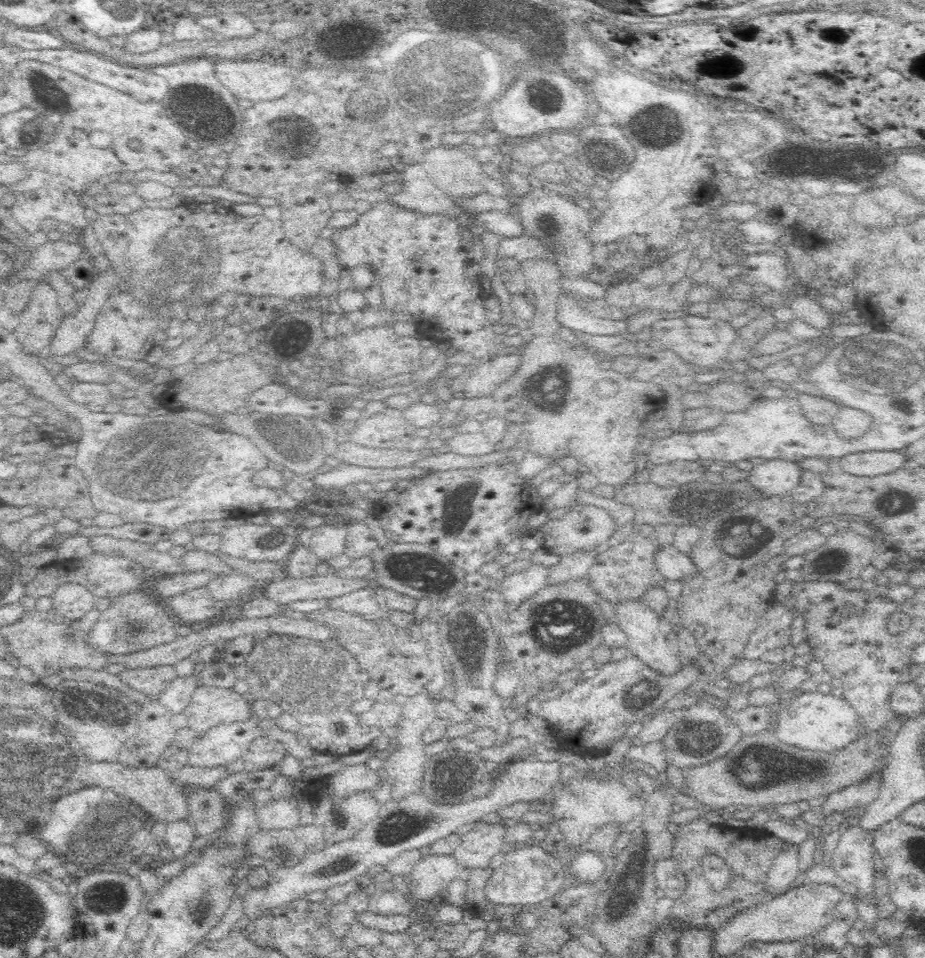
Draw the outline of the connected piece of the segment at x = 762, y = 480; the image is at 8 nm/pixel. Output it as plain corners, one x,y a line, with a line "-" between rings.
768,460
752,468
748,482
758,488
764,496
790,492
800,484
800,468
794,462

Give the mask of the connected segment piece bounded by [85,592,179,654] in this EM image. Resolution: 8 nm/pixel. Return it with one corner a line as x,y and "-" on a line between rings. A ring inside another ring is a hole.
136,592
136,594
128,594
128,626
120,628
118,624
112,624
106,620
97,620
94,628
85,634
86,643
100,648
102,652
110,652
110,654
130,654
140,650
148,650
166,642
172,642
178,635
176,621
168,620
164,608
156,604
156,600
152,600
152,596
148,596
146,592

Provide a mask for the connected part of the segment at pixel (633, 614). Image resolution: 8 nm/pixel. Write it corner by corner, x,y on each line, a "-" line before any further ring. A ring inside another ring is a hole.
624,602
620,606
616,606
618,612
618,620
620,620
620,628
626,632
628,636
628,650
634,652
636,656
642,660
646,666
650,666
652,670
660,674
676,674
682,668
685,659
671,651
669,642
666,642
666,636
660,631
660,622
654,618
656,614
652,614
642,602

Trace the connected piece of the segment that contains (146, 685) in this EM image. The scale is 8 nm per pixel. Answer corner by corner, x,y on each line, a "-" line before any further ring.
175,665
127,668
118,674
120,680
142,694
161,694
177,677

